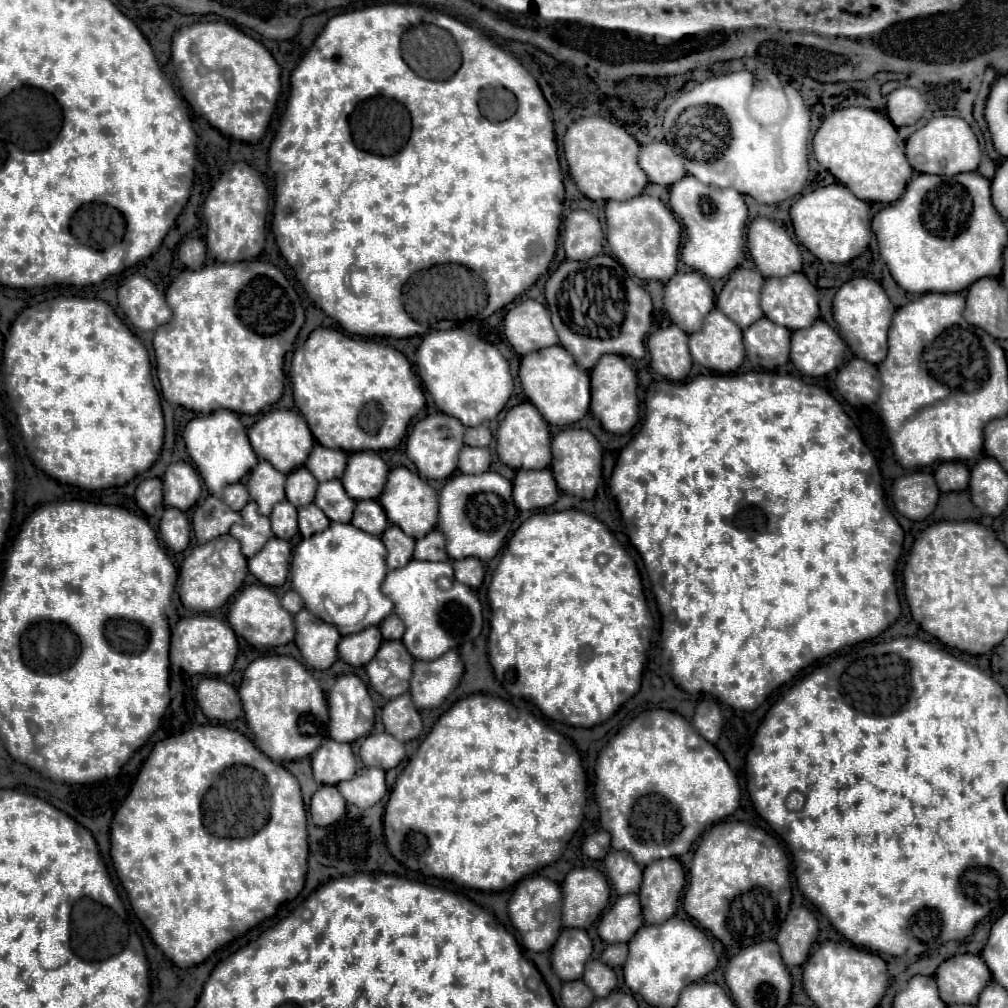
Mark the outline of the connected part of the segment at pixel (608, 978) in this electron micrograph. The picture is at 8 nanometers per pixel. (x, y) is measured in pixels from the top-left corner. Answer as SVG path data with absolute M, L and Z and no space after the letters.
M602 961L586 963L586 971L582 981L594 991L596 997L606 997L610 991L616 989L616 973Z

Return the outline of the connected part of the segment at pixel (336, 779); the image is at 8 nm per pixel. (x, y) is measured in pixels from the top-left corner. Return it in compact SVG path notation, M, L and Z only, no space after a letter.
M326 739L312 755L314 779L324 785L338 785L340 781L352 779L356 773L356 759L348 743Z

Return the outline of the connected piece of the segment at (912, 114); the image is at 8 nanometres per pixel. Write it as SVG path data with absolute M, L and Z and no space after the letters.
M898 87L888 95L888 117L896 127L914 125L926 109L926 101L912 87Z

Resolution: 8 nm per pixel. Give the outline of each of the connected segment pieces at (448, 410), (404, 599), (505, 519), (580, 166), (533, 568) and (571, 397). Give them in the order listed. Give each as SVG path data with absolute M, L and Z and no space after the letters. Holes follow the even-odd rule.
M461 327L434 330L423 336L416 353L415 368L436 407L446 415L454 415L466 427L496 419L514 387L508 361L496 346Z
M412 559L406 567L390 571L382 583L382 591L392 599L394 613L404 621L406 633L402 643L416 659L438 659L450 649L472 641L482 631L482 605L476 593L454 579L452 563L432 563L432 561L418 561ZM448 577L452 579L450 589L440 589L438 579Z
M494 471L480 475L454 475L442 487L438 497L438 525L436 529L446 537L446 551L452 561L464 557L492 559L508 535L512 533L518 509L512 501L512 483Z
M582 117L574 121L564 135L564 155L578 189L592 201L626 201L644 191L648 175L638 165L640 145L620 125L602 117Z
M568 509L554 512L542 511L528 517L510 537L502 553L502 559L488 587L488 601L490 601L490 611L494 611L494 617L490 619L490 635L488 635L488 655L490 655L490 665L494 669L494 675L508 693L518 691L518 695L532 701L546 717L554 721L562 721L572 727L594 727L610 719L620 705L624 705L632 695L638 693L640 677L643 675L646 663L646 650L653 631L653 620L646 607L646 597L642 593L642 581L636 569L636 563L618 543L618 539L606 529L606 525L600 523L593 515Z
M546 347L542 351L534 351L524 355L520 361L520 381L526 397L538 407L542 417L550 425L572 425L580 421L588 413L590 405L590 377L588 371L574 363L574 357L562 347Z

